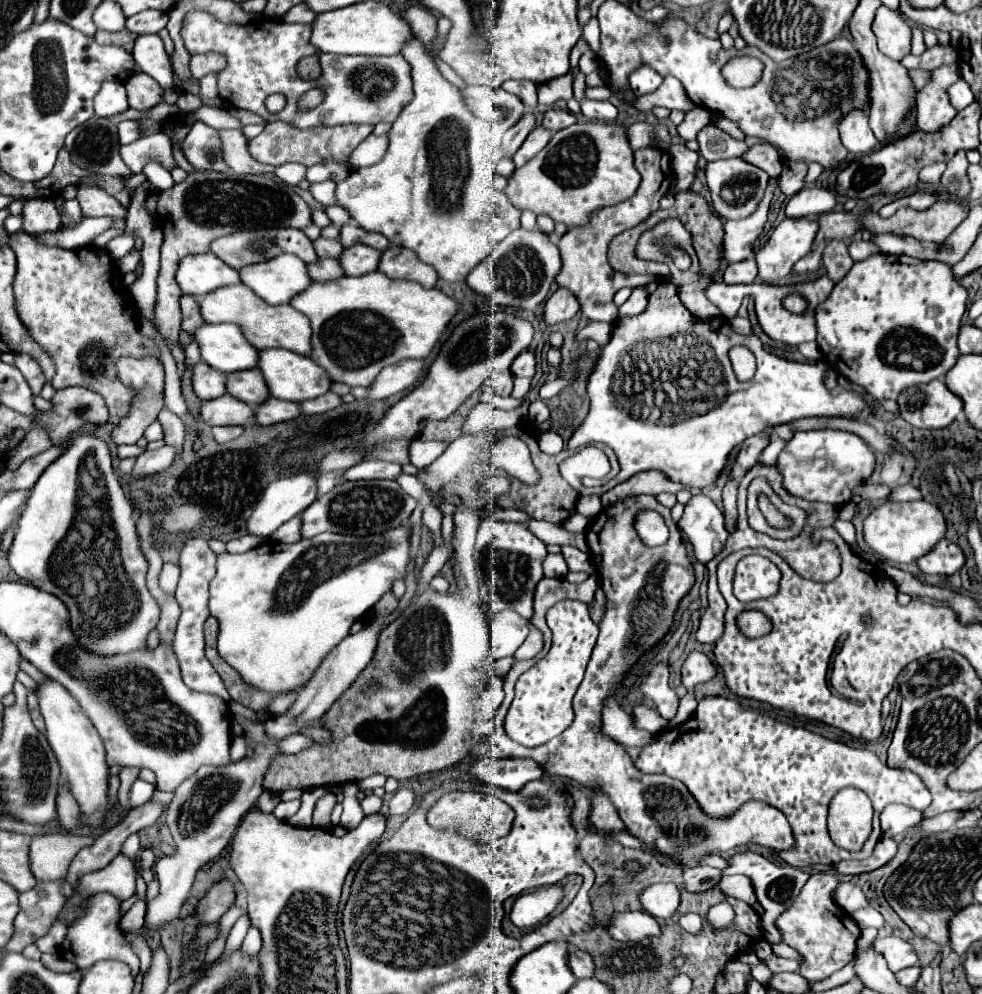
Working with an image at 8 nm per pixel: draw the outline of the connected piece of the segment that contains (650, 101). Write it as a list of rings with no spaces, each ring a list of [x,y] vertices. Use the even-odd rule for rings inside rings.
[[[666,77],[664,83],[652,93],[636,99],[636,109],[640,111],[650,111],[656,105],[668,107],[668,109],[694,109],[696,105],[686,97],[686,91],[682,89],[682,83],[674,77]]]

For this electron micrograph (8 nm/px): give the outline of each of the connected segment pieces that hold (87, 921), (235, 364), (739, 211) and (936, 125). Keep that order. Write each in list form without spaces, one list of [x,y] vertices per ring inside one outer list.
[[[98,893],[92,897],[90,907],[86,911],[84,917],[76,919],[66,935],[66,941],[70,945],[68,953],[70,955],[62,955],[66,961],[72,961],[78,965],[78,969],[88,969],[90,965],[94,965],[96,961],[104,961],[104,959],[114,959],[114,961],[122,961],[132,969],[132,977],[138,975],[138,967],[140,967],[140,959],[134,953],[130,943],[124,943],[124,931],[120,927],[120,919],[122,919],[122,909],[120,909],[122,901],[118,897],[114,897],[112,893]]]
[[[208,323],[200,327],[194,337],[200,343],[202,359],[222,373],[246,371],[258,365],[258,349],[246,341],[242,329],[234,323]]]
[[[730,159],[730,161],[706,163],[706,181],[712,193],[712,203],[716,213],[726,219],[744,219],[754,213],[758,201],[762,199],[768,175],[766,171],[746,163],[744,159]]]
[[[940,67],[932,71],[930,83],[918,91],[918,129],[934,133],[948,125],[958,113],[946,95],[946,89],[958,81],[958,67]]]

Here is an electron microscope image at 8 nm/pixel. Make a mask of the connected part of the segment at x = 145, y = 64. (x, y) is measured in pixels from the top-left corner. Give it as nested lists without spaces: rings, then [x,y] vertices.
[[[140,35],[136,39],[132,55],[136,59],[138,69],[142,73],[154,77],[160,83],[160,87],[164,87],[164,89],[172,89],[174,87],[170,57],[164,51],[162,39],[158,35]]]

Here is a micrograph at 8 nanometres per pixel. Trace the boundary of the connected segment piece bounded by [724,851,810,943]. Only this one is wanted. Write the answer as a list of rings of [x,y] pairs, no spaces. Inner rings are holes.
[[[746,851],[746,853],[738,853],[730,859],[730,867],[724,871],[724,875],[734,875],[734,873],[742,873],[746,877],[752,879],[752,885],[756,889],[756,897],[758,897],[758,903],[764,907],[764,915],[762,915],[762,925],[764,925],[764,931],[766,931],[766,941],[768,943],[780,943],[782,941],[782,935],[778,933],[774,921],[788,909],[788,905],[794,901],[794,897],[798,897],[802,885],[808,881],[810,873],[798,869],[798,867],[790,867],[790,865],[774,865],[770,859],[758,855],[758,853],[752,853],[752,851]]]

